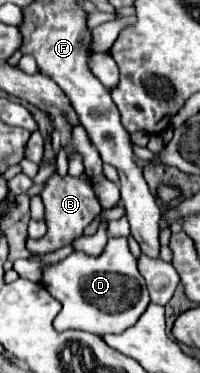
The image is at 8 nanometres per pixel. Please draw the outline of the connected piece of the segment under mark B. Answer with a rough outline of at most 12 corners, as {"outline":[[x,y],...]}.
{"outline":[[54,174],[42,198],[48,232],[28,240],[48,254],[82,236],[102,212],[88,174]]}

